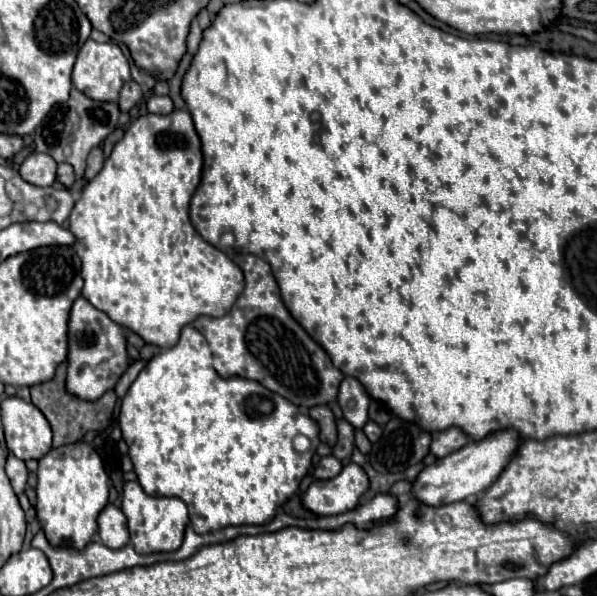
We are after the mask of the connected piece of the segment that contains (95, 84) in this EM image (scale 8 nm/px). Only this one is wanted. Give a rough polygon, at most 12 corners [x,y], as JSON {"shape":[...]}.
{"shape":[[115,43],[81,47],[73,85],[95,101],[117,101],[131,79]]}

